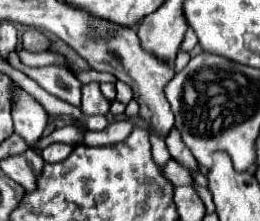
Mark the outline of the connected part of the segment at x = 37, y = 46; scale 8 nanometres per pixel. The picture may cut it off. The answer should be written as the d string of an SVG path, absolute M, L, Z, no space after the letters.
M28 29L24 33L24 47L28 51L44 51L48 47L48 39L38 29Z

